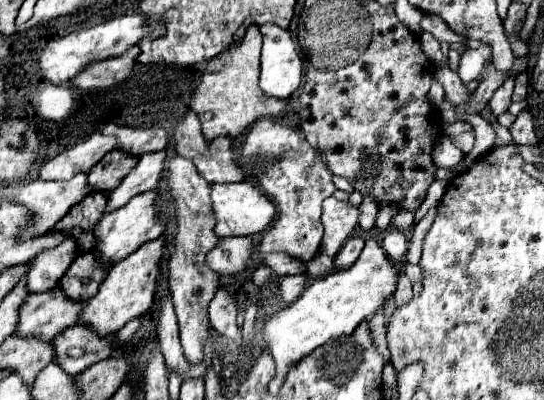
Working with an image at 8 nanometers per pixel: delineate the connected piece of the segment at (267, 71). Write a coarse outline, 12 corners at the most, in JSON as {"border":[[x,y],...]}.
{"border":[[260,27],[260,89],[288,99],[302,83],[302,55],[288,31]]}

